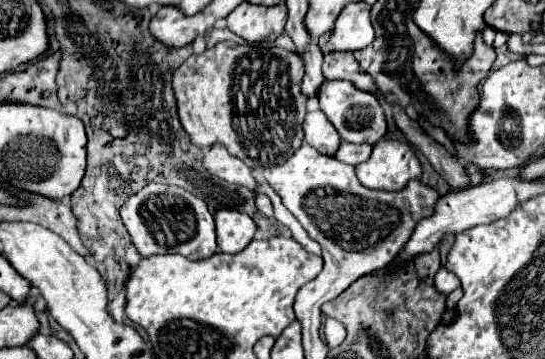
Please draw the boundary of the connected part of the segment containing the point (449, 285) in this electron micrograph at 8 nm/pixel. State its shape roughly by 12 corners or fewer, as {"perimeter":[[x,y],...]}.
{"perimeter":[[441,266],[435,274],[439,292],[449,294],[459,288],[459,278]]}

